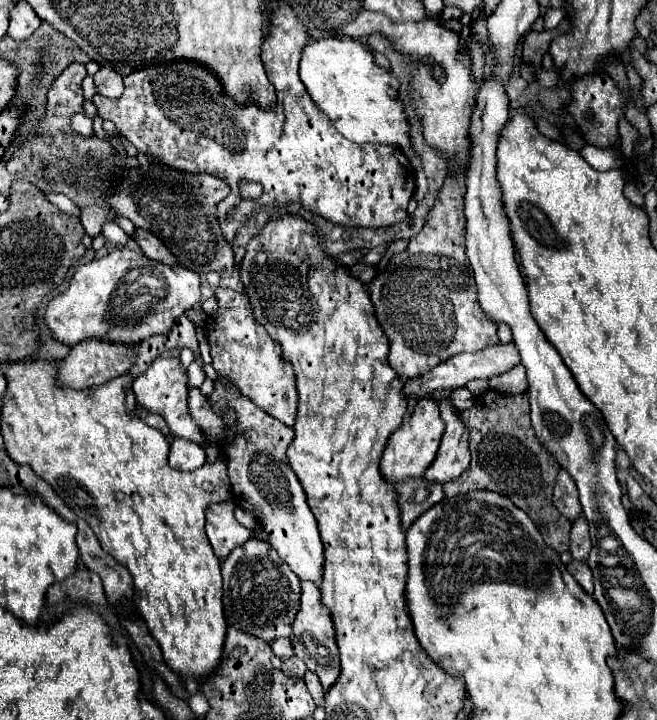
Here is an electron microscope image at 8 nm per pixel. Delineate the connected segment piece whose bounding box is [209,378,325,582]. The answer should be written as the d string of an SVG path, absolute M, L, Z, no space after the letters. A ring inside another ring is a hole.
M221 378L229 388L221 382L215 382L215 392L209 396L215 412L223 416L223 408L231 406L235 410L235 422L227 426L227 438L223 446L223 454L229 460L229 480L233 490L233 500L239 508L249 510L267 532L265 542L277 550L281 560L301 578L311 582L321 582L323 578L323 542L319 536L317 520L307 504L303 486L297 476L291 472L287 464L285 450L293 442L293 428L281 424L277 418L261 412L249 398L241 396L237 386L229 382L229 378Z

